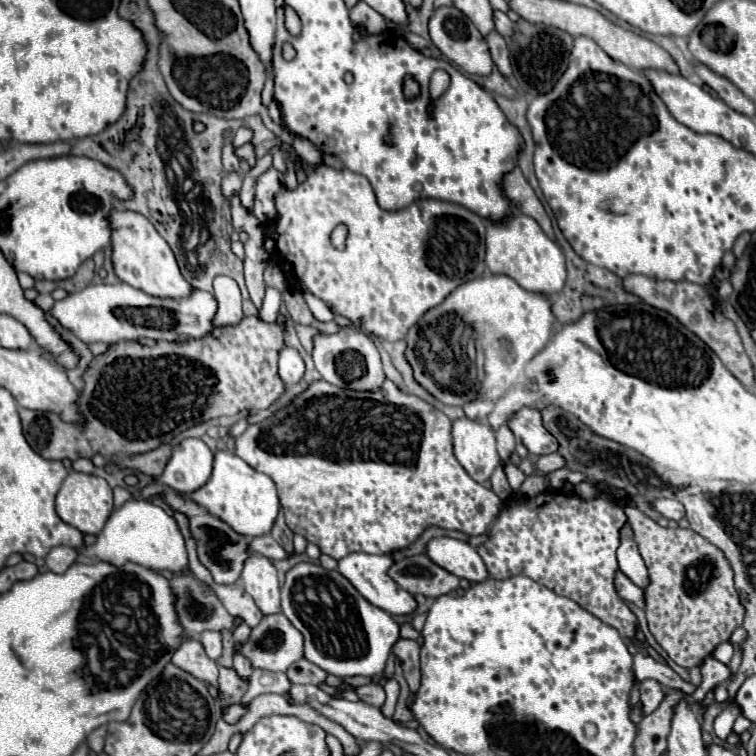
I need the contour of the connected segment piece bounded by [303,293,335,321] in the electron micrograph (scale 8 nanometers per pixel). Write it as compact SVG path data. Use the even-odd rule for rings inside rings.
M303 293L303 297L305 297L305 303L309 305L309 309L317 321L333 321L335 315L331 313L331 309L321 299L313 297L311 293Z

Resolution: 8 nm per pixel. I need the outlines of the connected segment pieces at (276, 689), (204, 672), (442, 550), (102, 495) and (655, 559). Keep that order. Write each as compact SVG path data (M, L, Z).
M255 669L251 675L251 689L253 689L253 697L255 691L259 695L261 693L287 693L291 689L291 681L287 679L285 673L269 673L269 671L259 671Z
M183 633L183 639L181 639L181 645L177 647L177 651L173 653L175 657L171 657L171 663L181 667L183 671L191 673L193 677L197 677L199 681L205 681L205 683L211 683L211 685L217 685L217 663L211 661L205 651L203 651L203 645L185 635Z
M435 537L427 543L425 553L433 563L439 563L439 567L443 567L445 571L459 575L459 579L481 583L483 579L489 577L483 559L465 541L451 537Z
M71 471L67 475L67 479L63 481L59 493L57 493L55 509L57 509L57 515L65 523L77 527L81 533L99 535L99 531L103 529L103 523L107 523L107 519L109 519L109 515L113 511L113 491L107 485L107 481L101 479L101 477Z
M629 505L625 507L625 513L633 529L633 539L639 547L639 553L651 577L651 583L645 589L645 603L647 603L645 613L647 613L649 631L677 665L697 667L719 643L729 641L731 631L743 623L743 605L733 587L733 571L723 553L715 545L705 541L701 535L693 533L691 529L659 527L653 519L649 519L639 509Z

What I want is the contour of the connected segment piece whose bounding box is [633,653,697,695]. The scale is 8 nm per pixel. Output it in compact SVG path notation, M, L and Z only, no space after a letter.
M637 653L637 655L635 655L633 669L635 669L635 679L637 679L639 683L641 683L643 679L655 679L655 681L659 681L663 687L667 687L667 689L675 687L677 691L683 691L683 695L693 695L693 691L697 689L695 685L683 681L671 667L667 667L665 663L655 661L655 659L649 657L647 653Z

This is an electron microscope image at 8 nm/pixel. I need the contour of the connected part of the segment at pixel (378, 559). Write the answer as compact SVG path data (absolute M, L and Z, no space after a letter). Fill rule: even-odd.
M351 553L339 561L339 573L375 607L387 611L389 615L413 615L417 611L417 601L411 593L403 591L393 579L387 577L387 569L391 567L391 555L367 555L367 553Z

